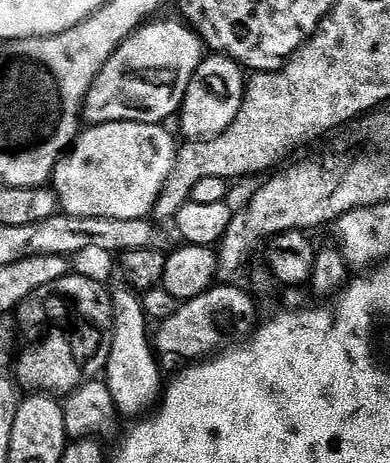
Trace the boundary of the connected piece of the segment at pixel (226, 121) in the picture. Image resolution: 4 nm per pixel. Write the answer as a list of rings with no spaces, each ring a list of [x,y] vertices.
[[[227,55],[205,56],[189,79],[184,100],[180,102],[178,122],[180,133],[184,136],[182,138],[188,141],[209,141],[212,137],[222,135],[244,102],[245,84],[245,70],[237,61]]]

